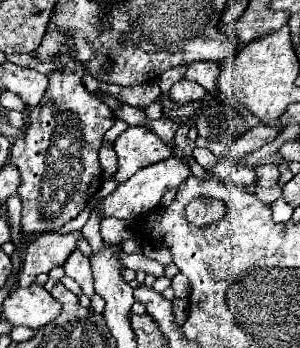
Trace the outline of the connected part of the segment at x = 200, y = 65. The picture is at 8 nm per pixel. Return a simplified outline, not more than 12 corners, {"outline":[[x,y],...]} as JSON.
{"outline":[[215,61],[189,65],[185,77],[217,97],[221,65]]}

